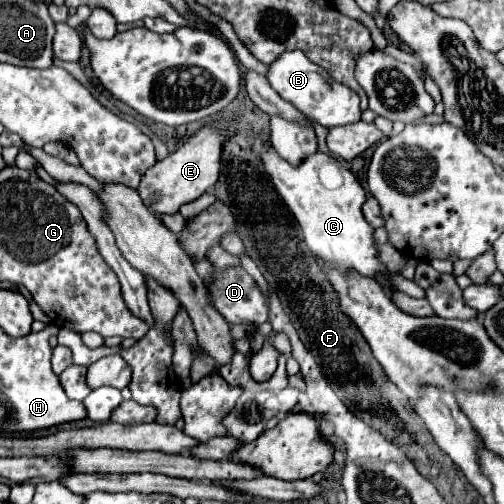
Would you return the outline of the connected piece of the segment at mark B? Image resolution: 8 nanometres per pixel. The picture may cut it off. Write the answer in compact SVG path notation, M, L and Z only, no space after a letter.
M300 50L282 52L272 64L268 64L266 80L284 100L294 104L302 114L322 124L324 128L334 128L360 120L360 106L358 106L356 92L330 80L330 76L320 66L310 62Z

